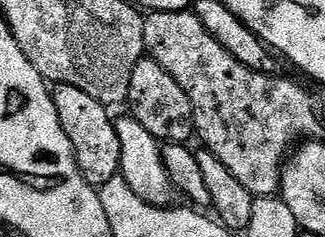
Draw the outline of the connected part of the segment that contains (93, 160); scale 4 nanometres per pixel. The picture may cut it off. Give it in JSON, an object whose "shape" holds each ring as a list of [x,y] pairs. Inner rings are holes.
{"shape":[[[57,84],[51,88],[53,106],[57,110],[57,118],[61,122],[61,130],[65,130],[65,138],[69,138],[69,146],[73,146],[73,154],[85,182],[98,190],[109,178],[120,175],[121,138],[117,138],[115,120],[110,116],[108,105],[97,102],[97,98],[85,94],[85,90],[77,90],[77,86]]]}

